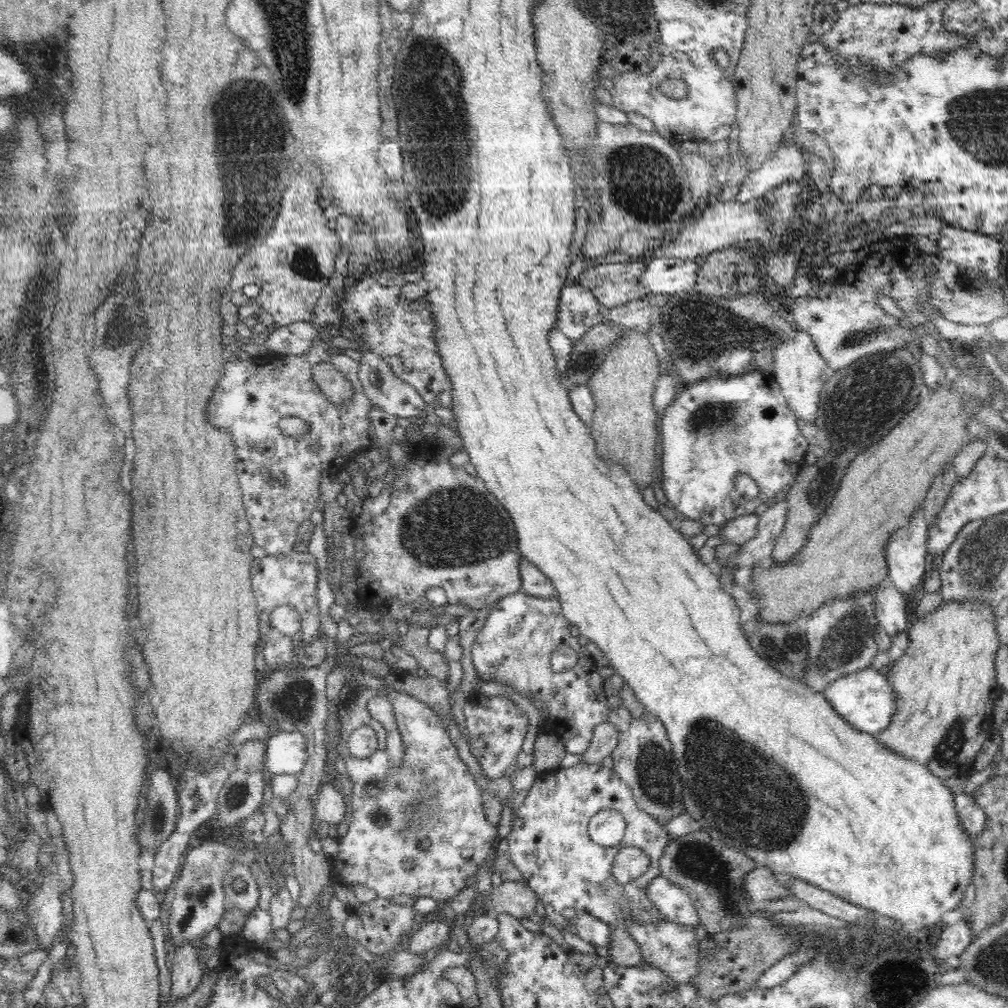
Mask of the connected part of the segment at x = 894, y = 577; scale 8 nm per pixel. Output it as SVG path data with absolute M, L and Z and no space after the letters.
M922 506L912 518L911 526L891 535L886 546L888 581L904 596L922 587L924 575L931 567L927 552L928 523Z

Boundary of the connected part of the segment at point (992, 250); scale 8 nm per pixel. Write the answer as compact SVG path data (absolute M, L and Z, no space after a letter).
M943 223L940 233L941 238L936 241L940 250L936 256L966 269L978 269L990 279L996 280L999 277L1002 243L998 237Z

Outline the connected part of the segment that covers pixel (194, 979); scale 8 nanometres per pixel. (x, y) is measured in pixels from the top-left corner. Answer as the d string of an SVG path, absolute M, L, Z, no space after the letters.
M196 940L176 946L171 971L171 994L176 996L176 1001L192 994L200 984L204 973L198 963L197 950L199 947L200 942Z

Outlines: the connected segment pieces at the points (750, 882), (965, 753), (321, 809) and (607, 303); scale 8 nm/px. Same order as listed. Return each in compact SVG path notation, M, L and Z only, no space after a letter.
M762 866L744 876L744 889L748 893L748 899L754 903L760 900L776 900L790 894L786 884L776 877L776 872Z
M944 602L931 613L908 625L910 646L903 656L886 670L894 687L896 712L888 728L874 735L890 751L927 766L938 778L961 779L972 773L972 763L986 738L996 738L993 712L1003 688L996 679L996 658L1000 639L996 631L994 609L987 602Z
M326 779L318 788L314 812L317 823L325 821L331 826L337 826L347 815L346 802L342 791L338 788L335 789L330 779Z
M637 259L629 263L608 263L598 261L596 267L588 266L579 275L578 284L586 287L603 307L614 308L634 299L644 299L649 290L640 283L640 274L646 270L647 262Z

